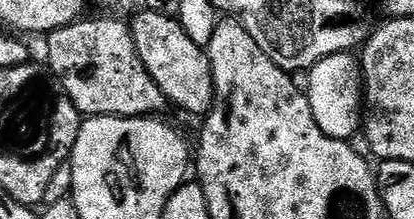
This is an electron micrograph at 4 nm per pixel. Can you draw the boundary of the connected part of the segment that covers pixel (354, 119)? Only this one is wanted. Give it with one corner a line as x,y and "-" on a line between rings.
340,51
321,59
309,72
308,108
310,116
323,133
348,140
358,132
363,117
364,75
360,60
350,52

